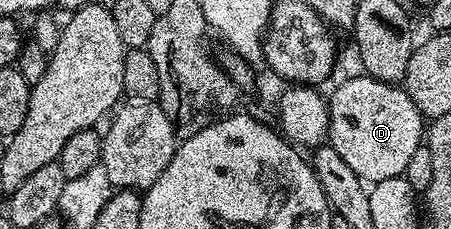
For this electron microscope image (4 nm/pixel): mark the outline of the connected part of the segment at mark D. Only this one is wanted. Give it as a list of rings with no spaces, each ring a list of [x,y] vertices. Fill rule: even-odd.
[[[358,77],[345,79],[331,96],[329,94],[326,141],[364,183],[402,178],[413,152],[424,145],[424,116],[402,85]]]

